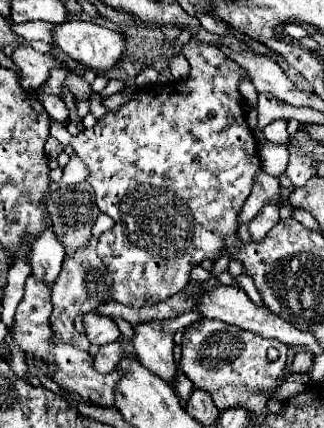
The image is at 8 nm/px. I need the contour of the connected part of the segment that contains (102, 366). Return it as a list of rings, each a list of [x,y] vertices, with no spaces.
[[[119,340],[99,346],[99,352],[93,356],[93,368],[97,368],[97,372],[101,372],[101,374],[113,372],[117,368],[121,352],[123,352],[123,344]]]

